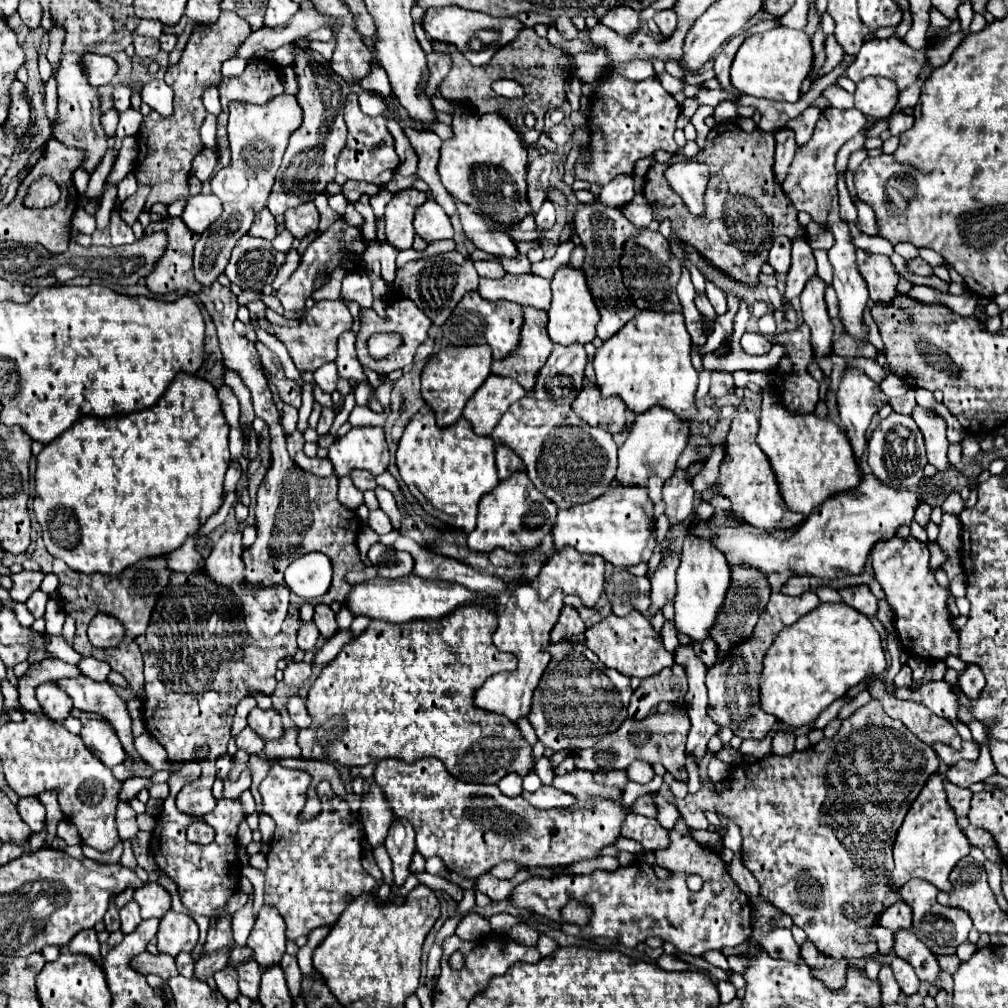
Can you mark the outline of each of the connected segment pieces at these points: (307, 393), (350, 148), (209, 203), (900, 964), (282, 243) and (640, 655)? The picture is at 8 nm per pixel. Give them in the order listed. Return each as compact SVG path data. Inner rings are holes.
M303 386L301 396L302 396L302 404L301 407L298 410L298 423L297 423L297 430L301 433L303 433L308 427L308 419L313 409L313 404L315 402L314 396L313 396L313 390L312 387L309 386Z
M349 94L345 100L345 124L347 124L349 136L347 136L347 146L341 150L341 156L337 160L337 172L345 174L349 180L365 180L379 186L387 184L399 166L395 140L387 130L389 120L393 120L393 112L389 106L387 106L387 112L381 116L367 116L359 108L357 94Z
M213 194L191 196L181 214L187 228L197 234L209 228L209 224L213 224L219 216L221 216L221 200L217 200L217 196Z
M893 956L891 968L893 968L895 980L899 982L899 988L905 994L915 994L919 988L919 980L917 980L917 974L913 972L913 968L909 968L909 964L905 964L905 960L901 960L899 956Z
M285 229L273 240L273 248L277 248L279 252L287 252L291 248L291 242L293 242L293 236Z
M637 610L629 612L627 616L615 616L613 612L597 622L595 626L587 628L585 632L585 644L589 650L593 650L599 660L607 668L615 668L625 676L637 676L647 678L657 672L661 672L665 666L673 664L673 654L665 650L661 636L655 632L655 628L645 620L645 616Z

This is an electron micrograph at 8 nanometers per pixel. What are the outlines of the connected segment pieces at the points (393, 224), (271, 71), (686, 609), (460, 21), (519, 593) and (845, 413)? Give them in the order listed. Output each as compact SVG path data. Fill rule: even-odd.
M405 188L393 194L391 202L385 208L385 234L387 240L397 248L411 248L415 230L413 230L413 216L415 210L427 200L429 194L415 190L415 188Z
M249 60L247 68L243 70L241 76L235 78L223 78L219 84L219 94L221 94L221 112L217 116L217 152L219 152L219 162L221 166L227 166L227 104L231 100L243 100L243 102L251 102L251 104L267 104L271 98L281 96L283 94L283 84L279 80L279 74L273 66L269 66L263 60Z
M685 536L681 550L681 564L677 568L677 592L675 592L675 626L679 632L687 634L693 642L703 642L709 638L709 628L713 628L721 602L725 602L725 592L731 584L731 566L725 556L707 540L695 536Z
M443 6L443 8L429 8L423 16L423 28L425 32L433 38L433 40L441 40L441 42L449 42L449 44L455 44L463 54L465 58L473 64L473 66L485 66L493 54L497 52L497 48L509 44L511 40L517 38L517 34L525 28L523 22L519 22L515 16L509 16L509 18L493 18L489 14L483 14L483 12L475 12L475 10L467 10L467 8L461 8L461 6ZM479 30L497 30L497 40L491 42L489 46L481 48L481 50L473 50L471 48L471 40L477 36Z
M517 584L513 596L509 596L503 612L499 614L499 626L493 632L493 644L503 652L513 652L519 660L519 666L513 672L503 672L485 680L485 684L475 694L477 708L499 712L513 722L529 714L531 696L539 684L545 666L551 660L551 656L543 648L549 644L549 632L555 626L561 608L563 608L563 592L553 592L549 600L539 600L533 584Z
M847 366L837 390L837 404L839 418L847 428L847 438L851 442L855 460L857 464L861 464L867 444L865 430L869 428L875 412L879 412L881 406L887 404L887 396L863 370Z

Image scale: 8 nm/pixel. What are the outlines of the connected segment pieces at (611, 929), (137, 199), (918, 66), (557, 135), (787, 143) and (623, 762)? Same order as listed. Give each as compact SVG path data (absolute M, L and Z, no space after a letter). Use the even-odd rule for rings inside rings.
M681 816L681 820L677 820L677 828L669 832L671 844L655 852L657 866L663 866L673 872L669 880L659 880L655 876L653 866L639 860L639 866L631 864L613 872L595 870L593 874L581 876L535 876L519 884L511 894L511 900L521 908L529 908L539 916L558 922L561 931L567 936L613 938L627 948L635 948L639 942L651 936L659 936L665 942L671 942L677 950L693 956L701 956L707 950L739 946L751 936L749 898L729 876L727 864L721 860L721 854L695 842L689 832L691 828ZM691 874L703 878L703 888L699 892L691 892L685 884L687 876ZM569 898L577 898L591 904L593 918L587 926L573 928L559 918L559 908Z
M139 186L137 192L135 192L133 196L129 196L129 198L123 202L121 218L123 218L129 226L137 220L139 212L145 208L145 200L147 200L147 196L149 196L149 190L151 190L149 186Z
M947 28L935 30L933 38L931 38L931 40L927 40L927 44L923 46L923 50L913 50L913 48L903 40L903 38L897 38L895 34L893 34L893 36L889 36L889 38L885 38L885 40L879 40L879 38L867 40L867 42L861 46L861 52L857 54L855 62L847 68L847 72L845 72L845 74L847 74L847 78L849 78L849 80L853 80L855 84L859 84L859 82L861 82L863 78L867 78L867 76L883 76L883 78L893 80L893 82L897 84L897 88L899 88L899 90L905 90L907 86L915 84L915 82L917 82L917 78L919 78L919 74L927 68L927 62L929 62L929 58L925 56L925 54L927 54L927 50L929 50L931 46L941 44L947 36L949 36L949 34L947 34Z
M557 124L557 126L553 126L553 130L549 130L549 138L555 144L567 144L571 138L571 130L565 124Z
M781 128L775 132L777 140L777 150L775 150L775 178L781 184L787 176L787 168L795 156L797 144L793 140L793 130L791 128Z
M677 702L677 712L673 714L649 714L645 720L625 720L617 732L605 736L599 746L585 748L585 752L577 752L575 768L583 770L621 770L627 768L633 760L645 762L661 762L677 780L687 780L685 772L685 740L689 732L689 716L683 702Z

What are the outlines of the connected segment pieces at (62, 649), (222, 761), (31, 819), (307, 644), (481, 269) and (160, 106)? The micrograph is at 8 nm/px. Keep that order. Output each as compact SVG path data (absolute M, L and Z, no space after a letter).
M47 636L47 652L53 656L53 658L59 658L63 662L69 662L69 664L79 664L79 660L83 658L79 652L75 652L61 636Z
M223 754L223 756L219 756L219 758L217 758L215 766L217 766L217 778L221 778L221 780L225 782L225 780L229 778L229 772L231 772L231 768L235 766L235 760L233 760L233 756L229 756L229 754Z
M37 796L19 798L19 802L17 802L17 812L21 814L21 818L25 820L25 824L27 824L33 832L41 832L41 830L43 830L45 806L39 802Z
M299 619L299 624L300 628L297 633L298 647L302 650L313 650L315 642L317 642L317 636L319 636L319 630L313 621L306 623Z
M477 260L477 262L475 262L475 270L477 270L479 276L485 276L485 278L503 278L503 276L505 276L503 266L497 264L497 262Z
M151 80L143 84L141 100L161 116L169 116L173 112L173 90L165 84L165 80Z

